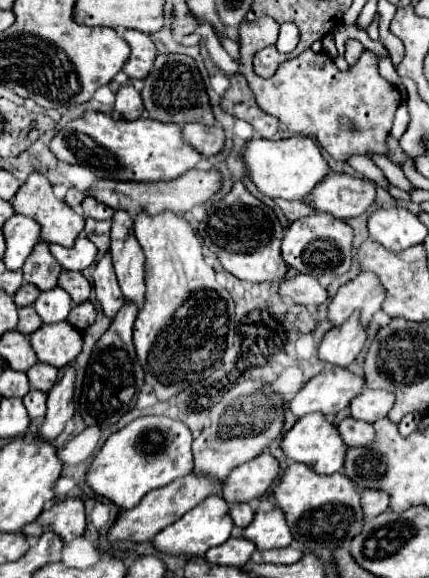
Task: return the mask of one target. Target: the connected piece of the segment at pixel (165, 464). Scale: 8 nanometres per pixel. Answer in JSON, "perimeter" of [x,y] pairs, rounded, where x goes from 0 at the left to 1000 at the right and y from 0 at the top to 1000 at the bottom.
{"perimeter":[[[387,720],[317,723],[261,751],[214,796],[200,830],[210,844],[275,872],[284,882],[312,879],[336,855],[387,841],[448,817],[448,747],[434,734]]]}

